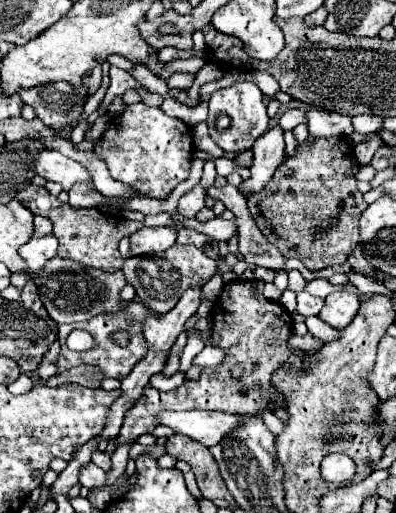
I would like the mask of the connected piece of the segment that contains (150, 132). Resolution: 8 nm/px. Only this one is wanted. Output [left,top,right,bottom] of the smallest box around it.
[94,104,192,198]

